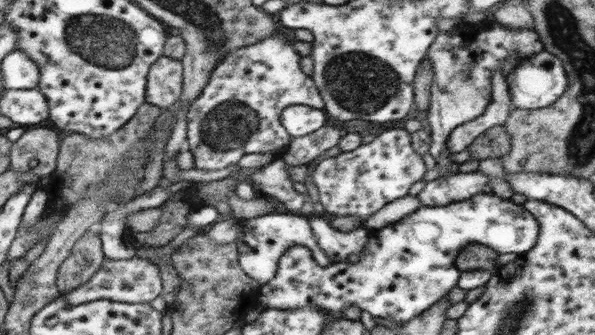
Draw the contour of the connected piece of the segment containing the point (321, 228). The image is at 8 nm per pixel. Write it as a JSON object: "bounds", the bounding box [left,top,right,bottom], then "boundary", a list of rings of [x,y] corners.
{"bounds":[308,215,372,263],"boundary":[[[311,215],[308,220],[316,243],[331,263],[346,262],[348,255],[361,253],[372,234],[366,227],[349,232],[340,231],[332,227],[331,221],[323,215]]]}

